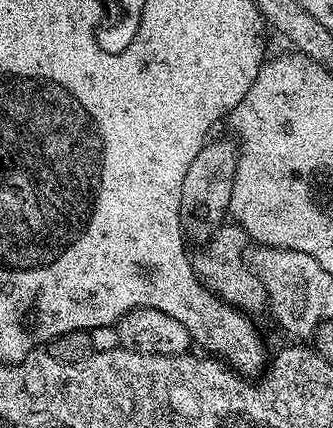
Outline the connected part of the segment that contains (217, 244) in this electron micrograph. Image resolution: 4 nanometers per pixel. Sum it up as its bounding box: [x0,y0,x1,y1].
[191,224,268,312]

